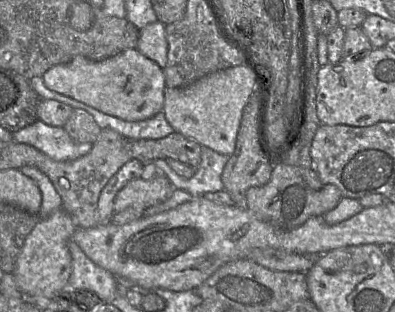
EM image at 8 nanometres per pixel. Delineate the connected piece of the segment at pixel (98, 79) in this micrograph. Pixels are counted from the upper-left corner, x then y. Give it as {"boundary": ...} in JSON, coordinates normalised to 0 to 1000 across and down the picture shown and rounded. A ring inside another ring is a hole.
{"boundary":[[[344,154],[261,192],[192,179],[172,202],[124,221],[106,253],[122,285],[316,388],[382,378],[408,359],[415,337],[420,263],[413,221]]]}

